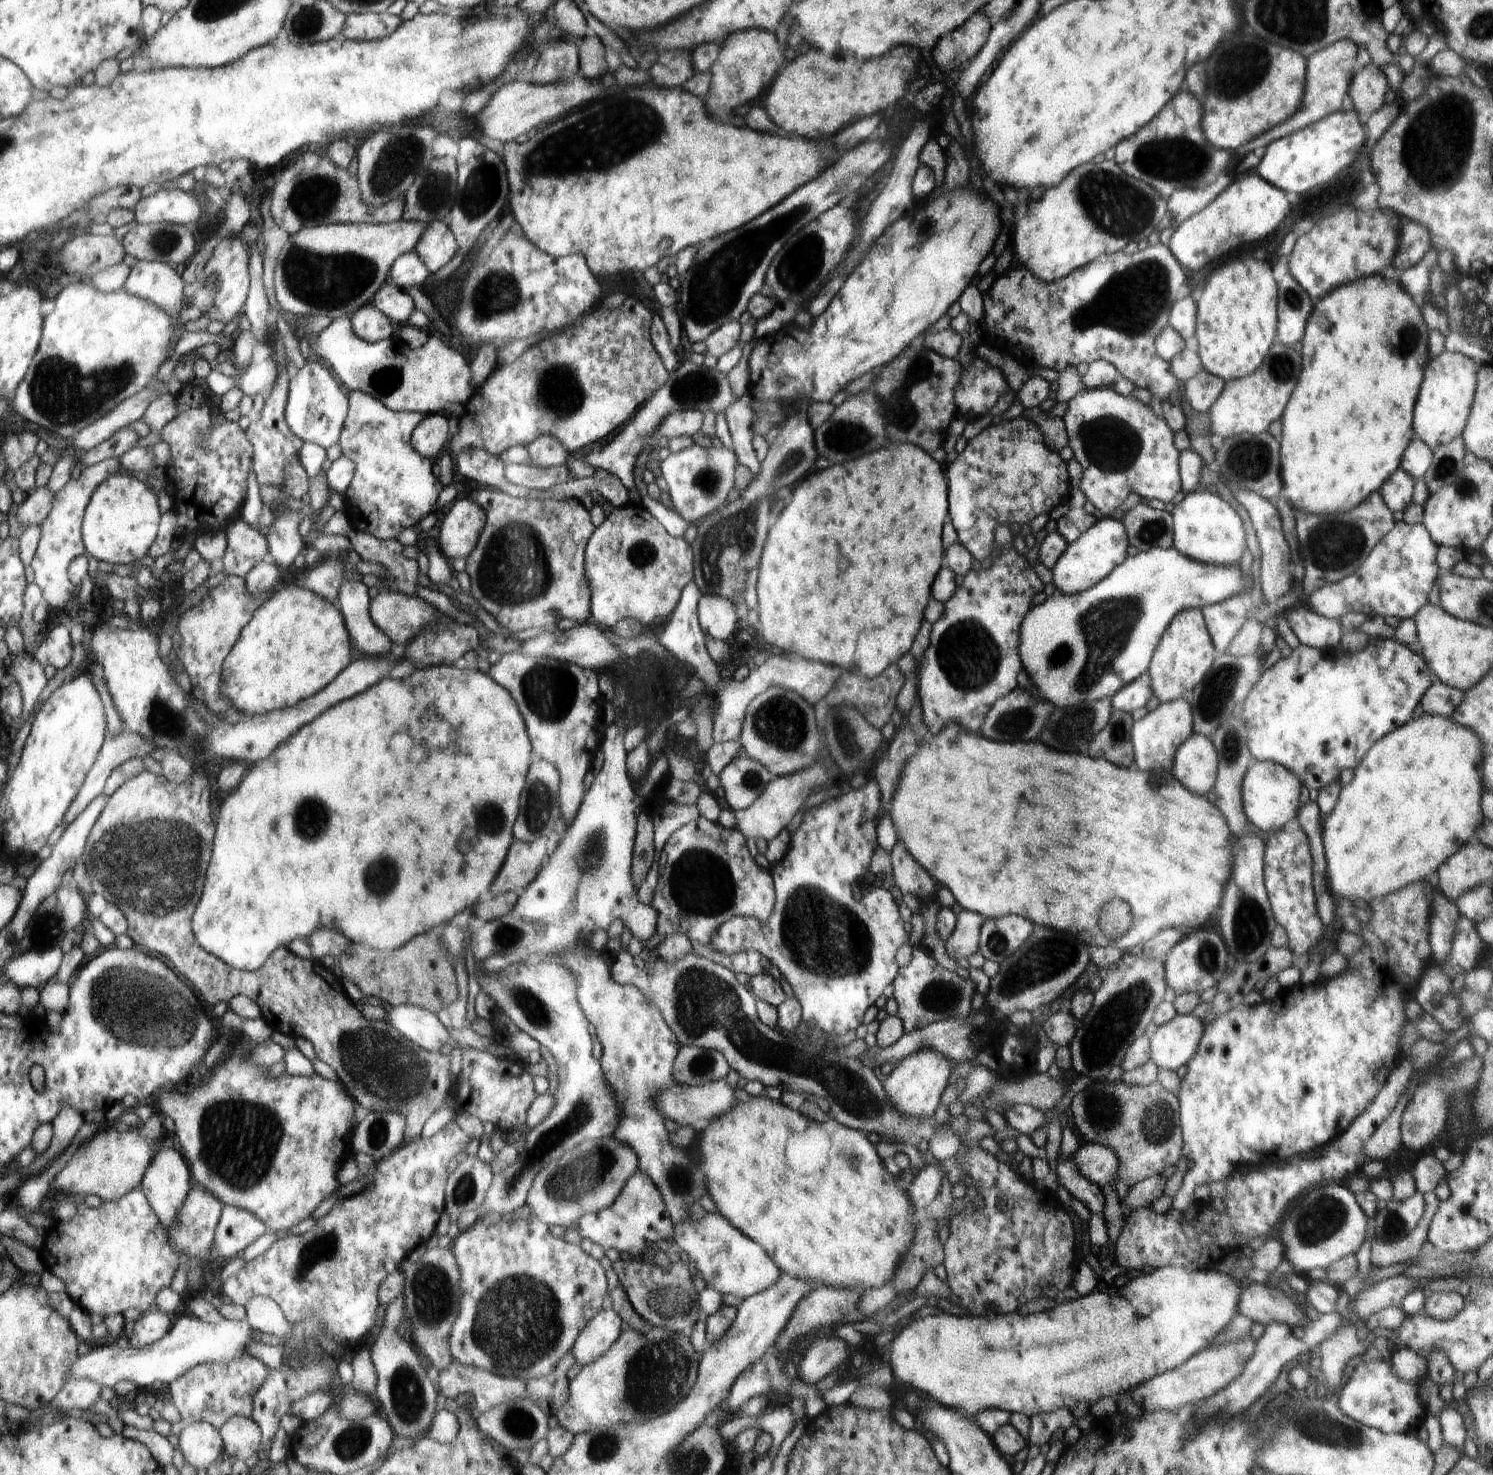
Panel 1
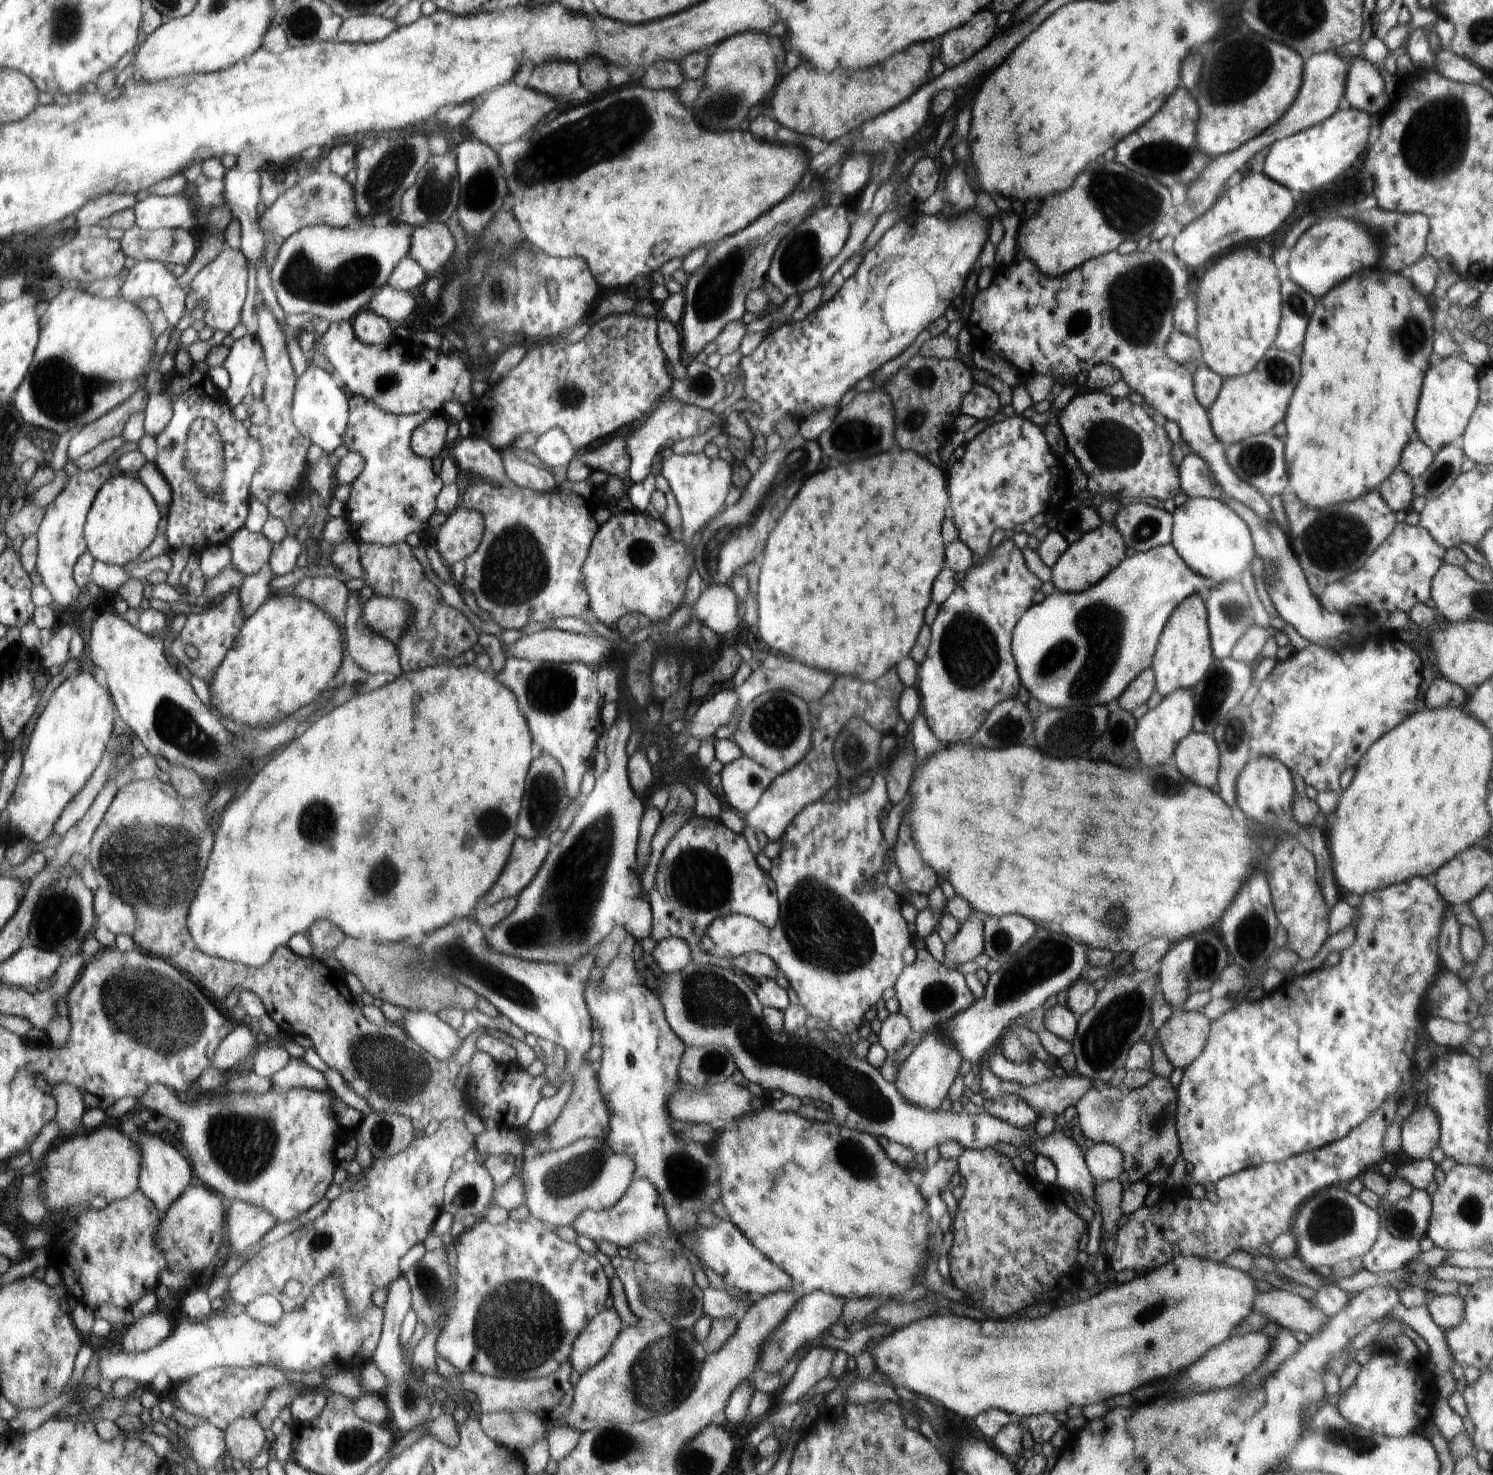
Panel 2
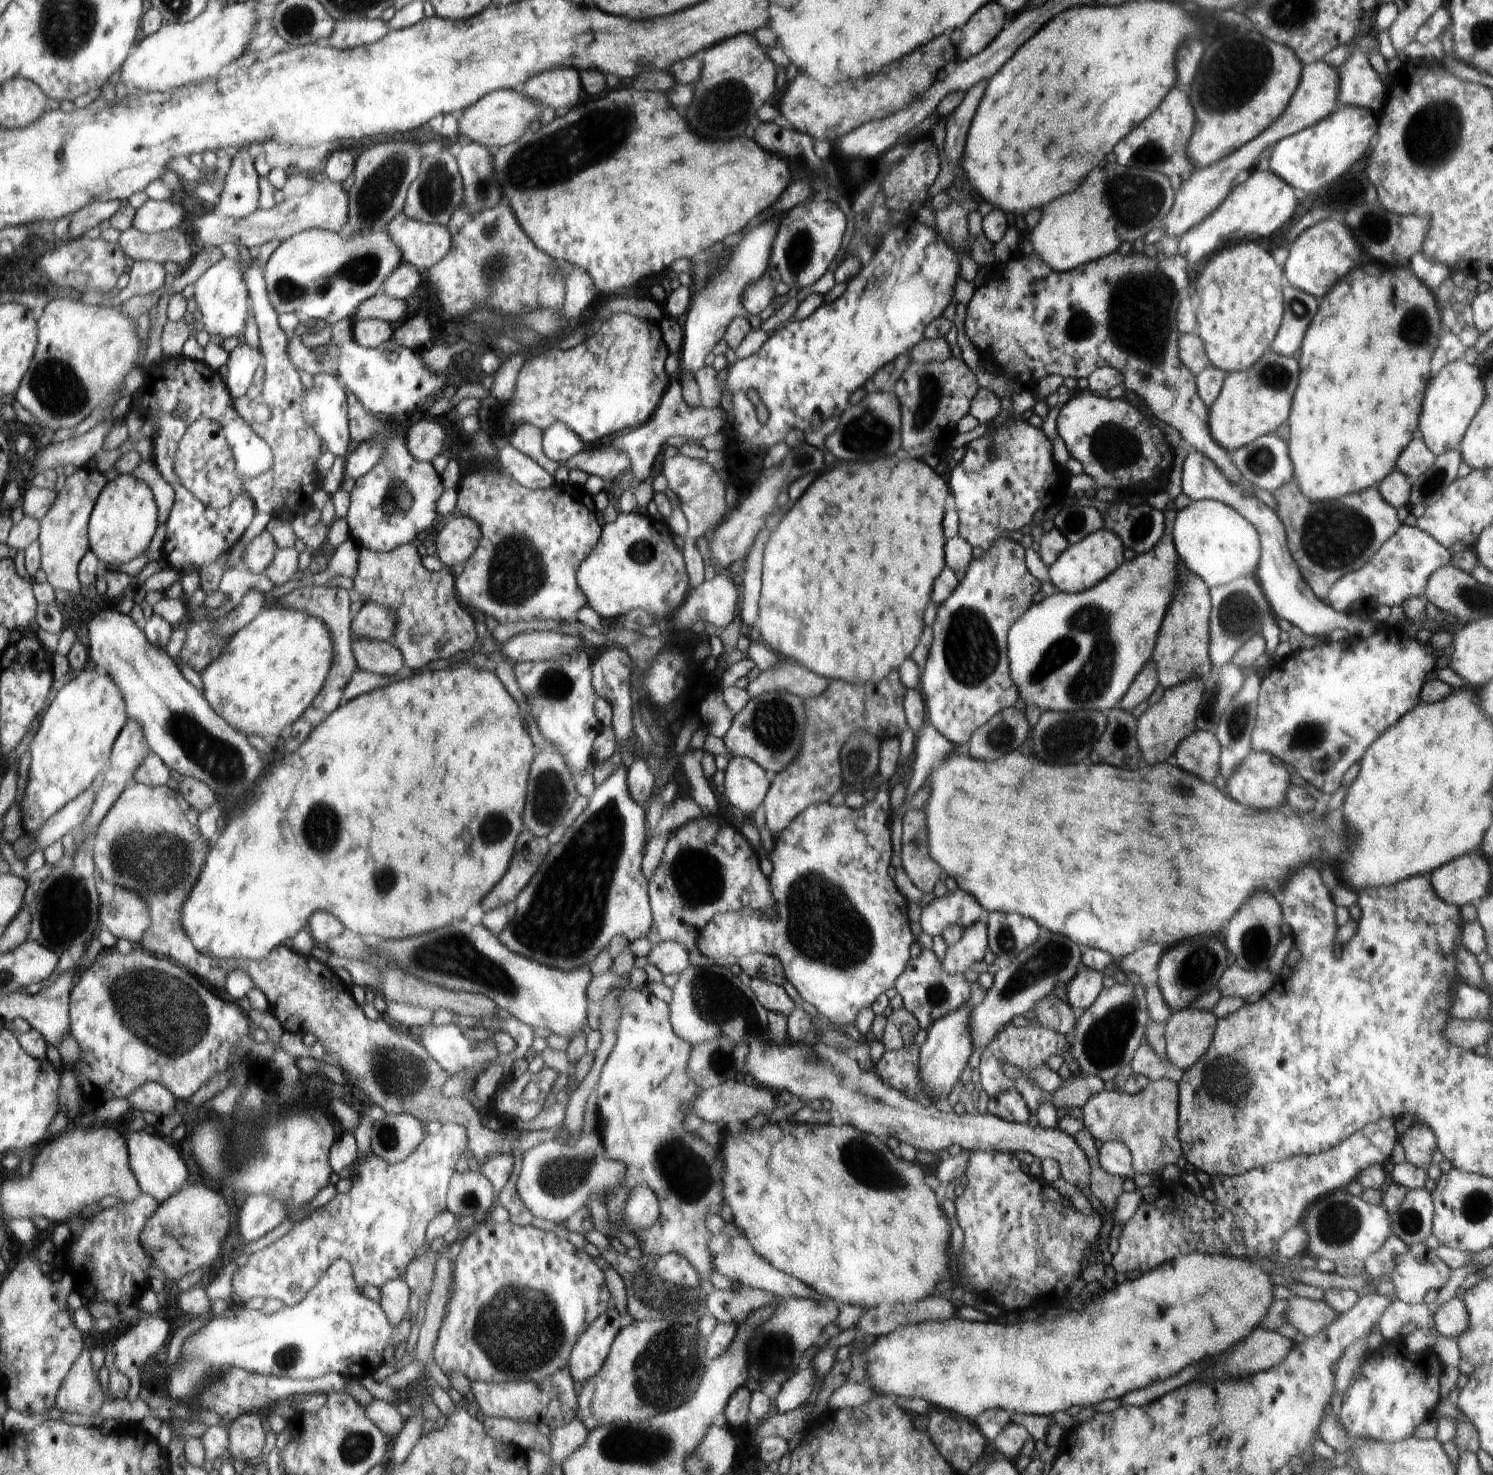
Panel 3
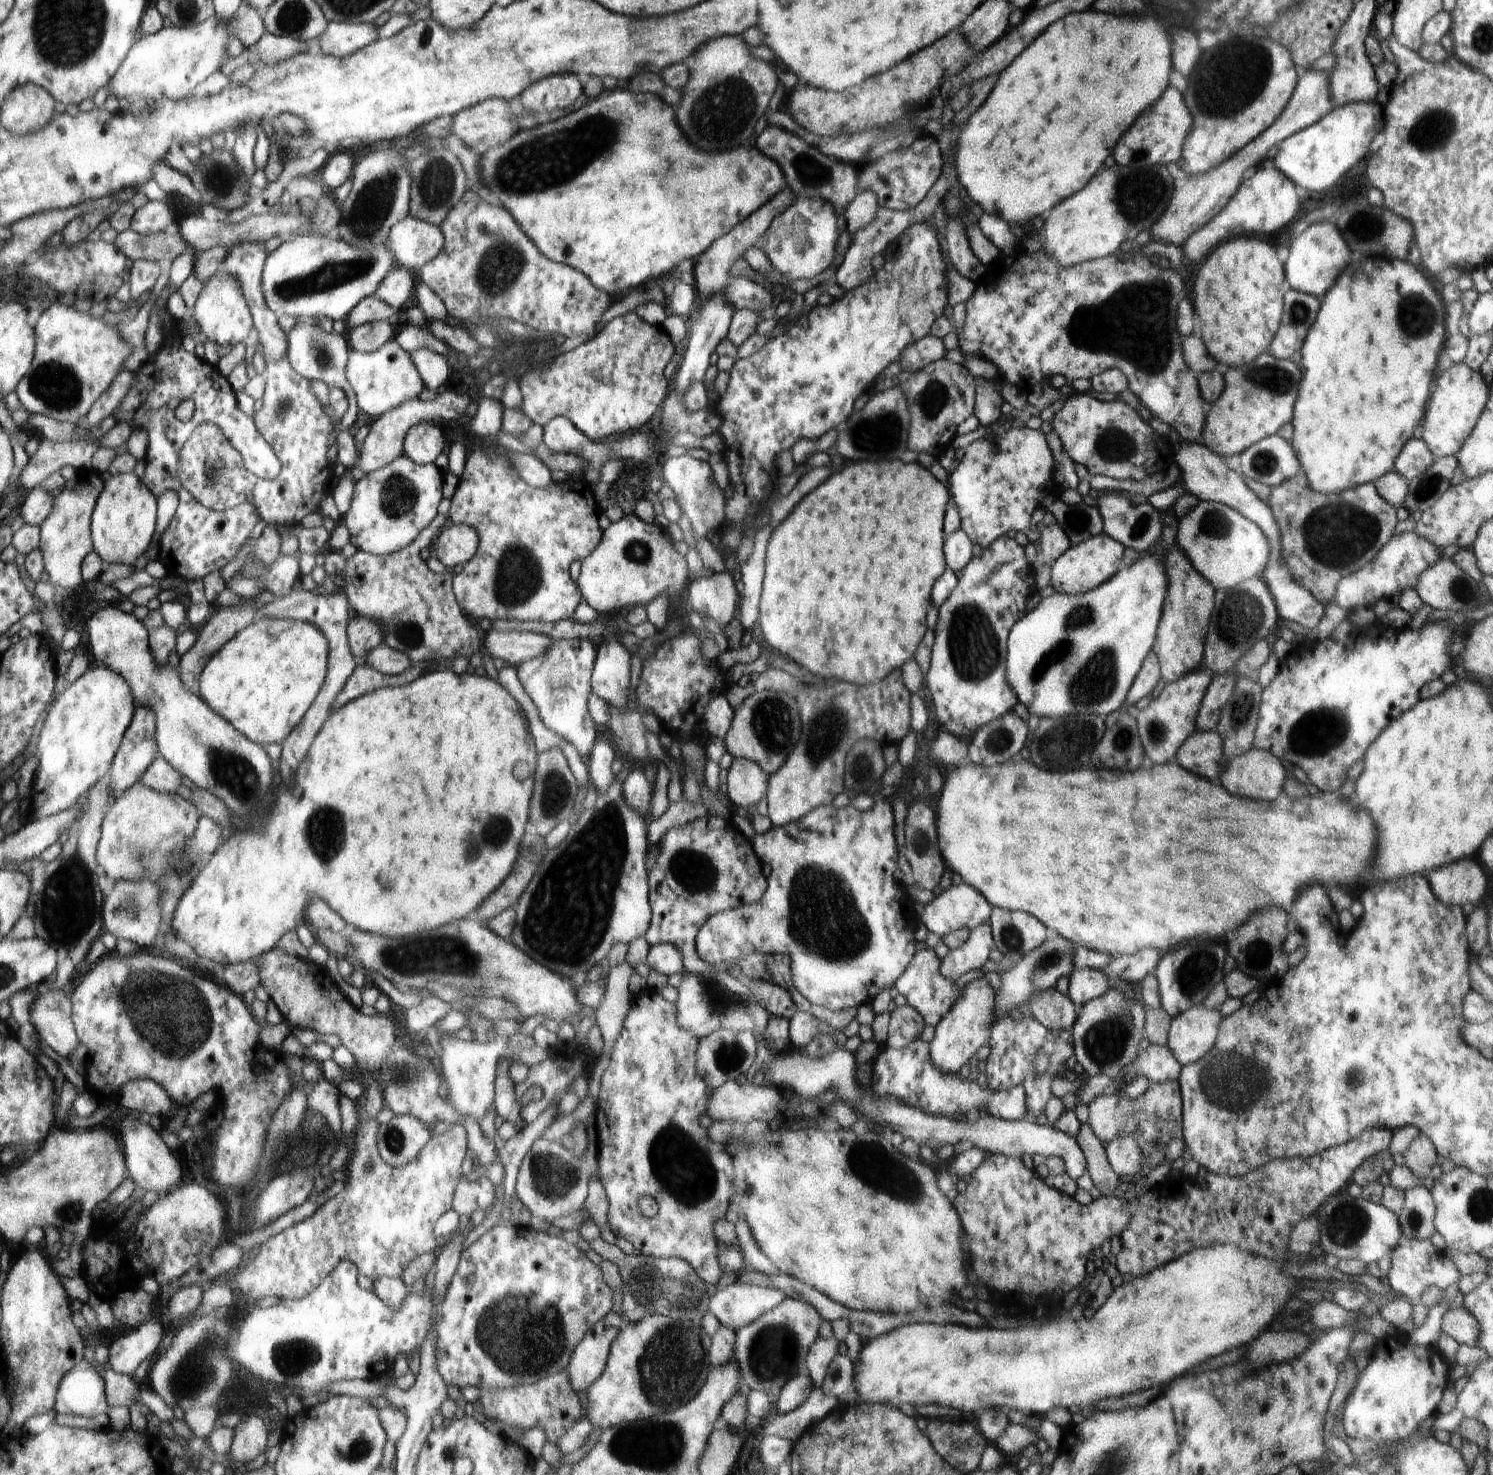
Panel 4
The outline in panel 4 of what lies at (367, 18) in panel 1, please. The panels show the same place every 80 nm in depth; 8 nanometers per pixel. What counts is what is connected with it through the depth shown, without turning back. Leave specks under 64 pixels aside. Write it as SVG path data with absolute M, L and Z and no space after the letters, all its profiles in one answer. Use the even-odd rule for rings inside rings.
M331 21L318 37L322 52L341 59L376 40L377 28L369 23L336 23Z

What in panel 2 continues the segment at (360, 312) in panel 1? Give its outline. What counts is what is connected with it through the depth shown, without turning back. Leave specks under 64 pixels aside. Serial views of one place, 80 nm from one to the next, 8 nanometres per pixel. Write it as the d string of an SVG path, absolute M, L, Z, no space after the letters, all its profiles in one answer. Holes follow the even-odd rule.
M366 309L352 319L356 338L367 345L388 343L394 331L390 329L389 320Z

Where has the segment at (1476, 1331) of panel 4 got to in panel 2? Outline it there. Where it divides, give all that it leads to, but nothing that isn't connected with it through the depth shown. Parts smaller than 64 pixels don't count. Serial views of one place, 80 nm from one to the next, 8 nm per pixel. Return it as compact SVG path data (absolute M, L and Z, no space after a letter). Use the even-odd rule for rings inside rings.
M1434 1294L1426 1303L1432 1320L1444 1332L1457 1327L1464 1320L1464 1299L1460 1295Z

